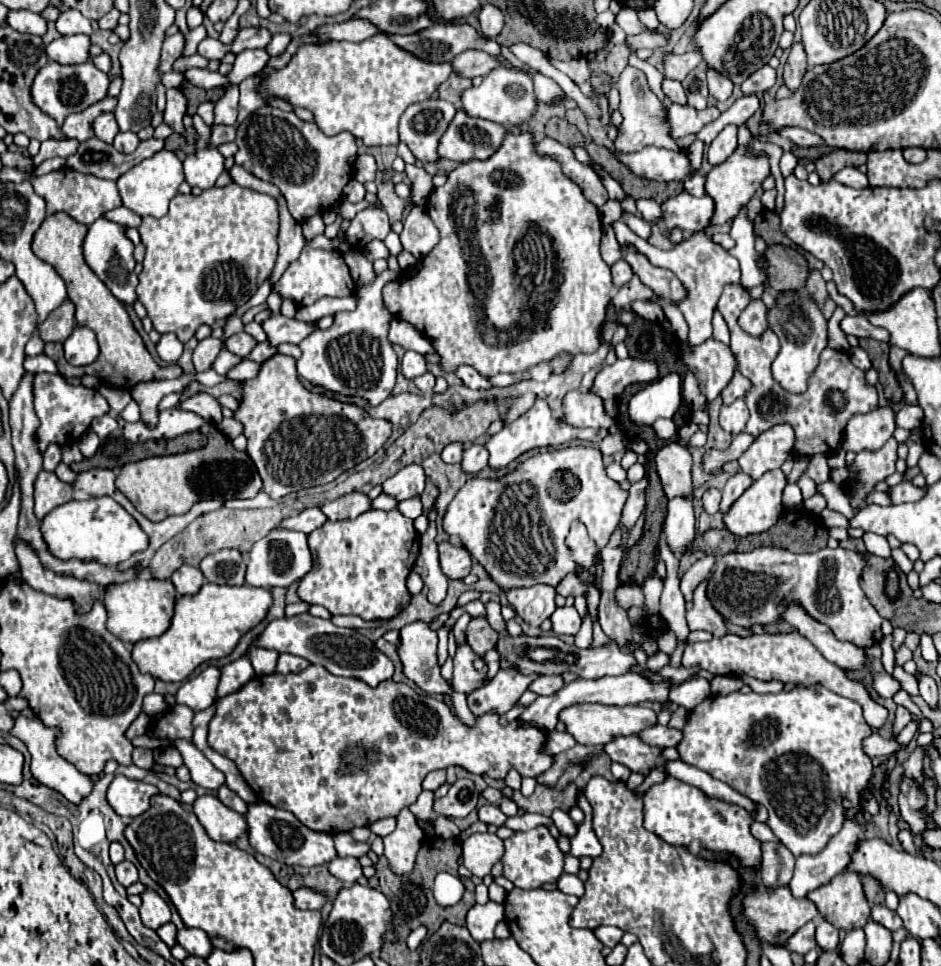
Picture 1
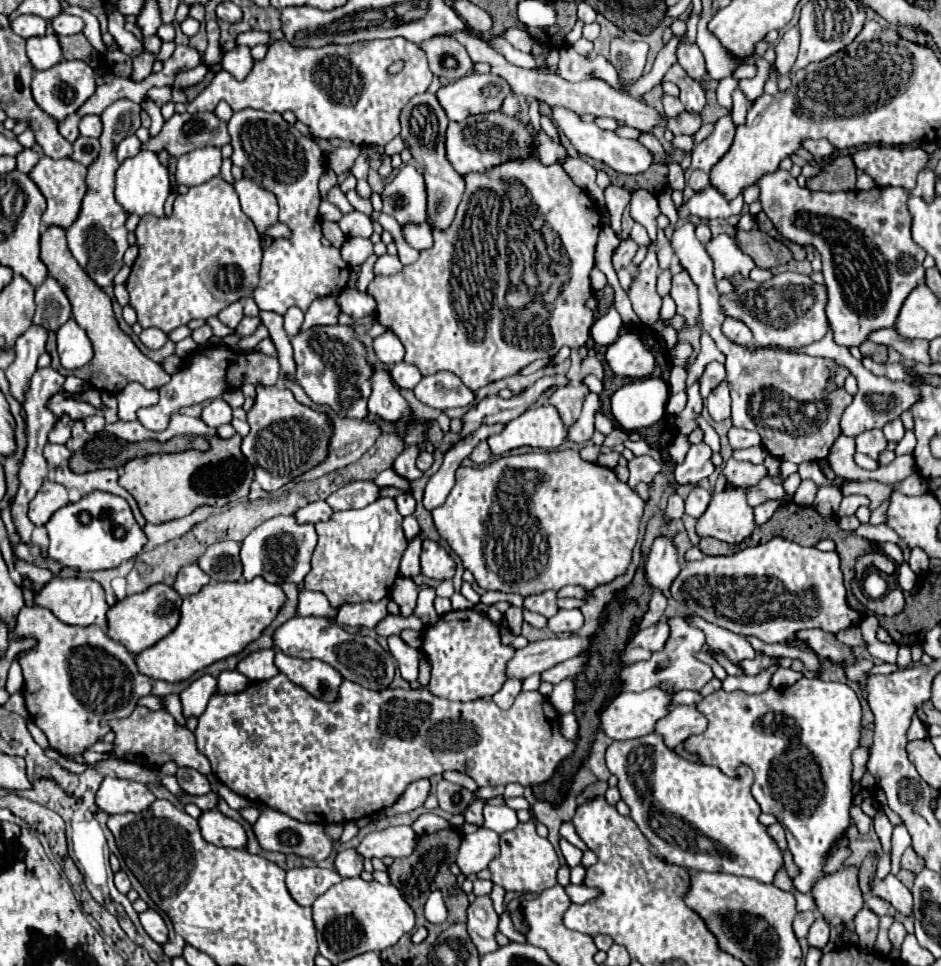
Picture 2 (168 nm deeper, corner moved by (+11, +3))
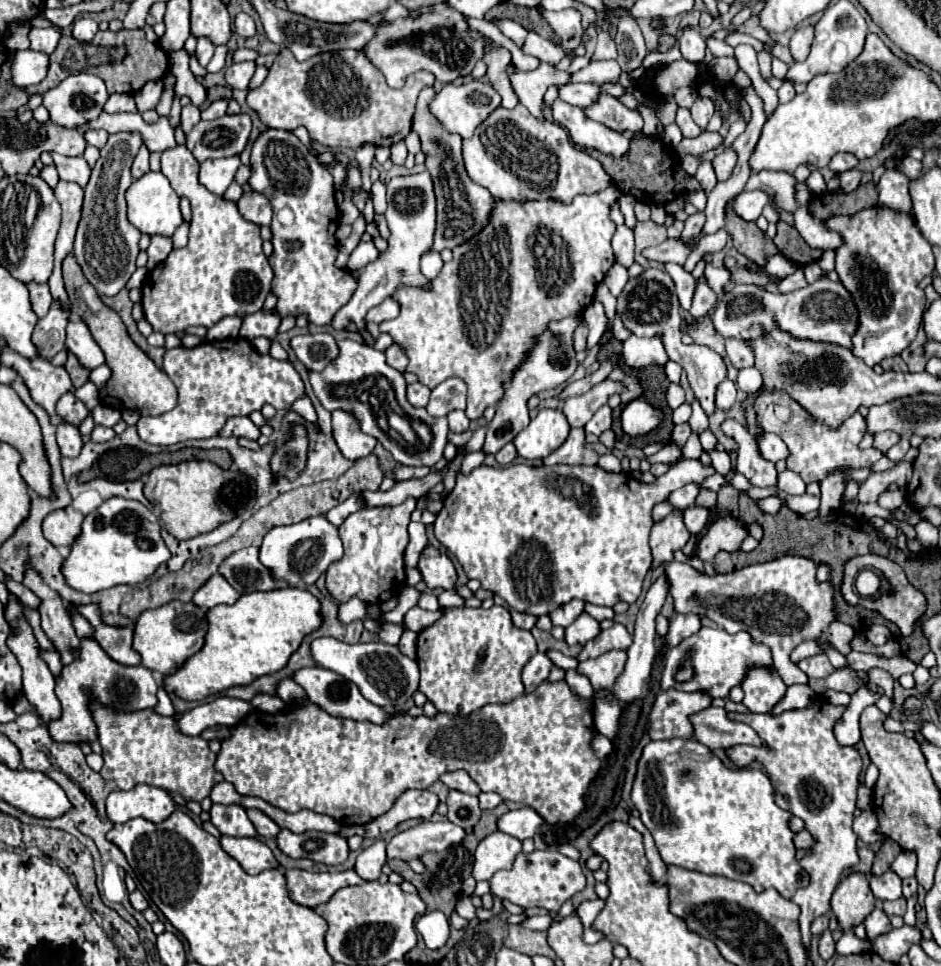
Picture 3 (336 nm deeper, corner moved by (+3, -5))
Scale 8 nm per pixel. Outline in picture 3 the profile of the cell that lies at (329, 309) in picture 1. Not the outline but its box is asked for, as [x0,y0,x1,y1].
[365,297,399,323]

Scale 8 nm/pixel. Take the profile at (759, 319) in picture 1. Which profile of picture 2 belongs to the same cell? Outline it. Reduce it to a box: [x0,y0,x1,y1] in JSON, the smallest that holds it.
[723,317,753,345]

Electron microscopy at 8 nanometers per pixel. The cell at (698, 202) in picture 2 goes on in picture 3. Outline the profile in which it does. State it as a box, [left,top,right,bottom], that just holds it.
[735,191,771,221]

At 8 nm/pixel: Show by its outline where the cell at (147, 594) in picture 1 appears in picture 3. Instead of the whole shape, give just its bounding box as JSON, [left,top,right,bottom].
[133,601,207,675]

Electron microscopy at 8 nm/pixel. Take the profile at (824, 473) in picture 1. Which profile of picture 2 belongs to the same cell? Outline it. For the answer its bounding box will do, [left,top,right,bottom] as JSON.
[793,479,819,507]

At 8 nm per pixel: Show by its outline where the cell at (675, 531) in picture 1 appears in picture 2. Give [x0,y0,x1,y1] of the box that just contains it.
[645,535,681,591]

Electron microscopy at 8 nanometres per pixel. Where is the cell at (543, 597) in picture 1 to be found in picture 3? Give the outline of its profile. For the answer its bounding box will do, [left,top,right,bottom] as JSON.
[549,599,585,627]

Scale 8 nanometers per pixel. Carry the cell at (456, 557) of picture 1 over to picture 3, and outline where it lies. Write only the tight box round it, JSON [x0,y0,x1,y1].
[417,545,457,589]

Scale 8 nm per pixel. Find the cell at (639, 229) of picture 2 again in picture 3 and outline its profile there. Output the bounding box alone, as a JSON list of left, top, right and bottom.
[667,263,697,309]

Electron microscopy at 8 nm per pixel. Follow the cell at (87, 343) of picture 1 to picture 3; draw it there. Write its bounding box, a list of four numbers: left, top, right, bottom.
[65,319,105,369]

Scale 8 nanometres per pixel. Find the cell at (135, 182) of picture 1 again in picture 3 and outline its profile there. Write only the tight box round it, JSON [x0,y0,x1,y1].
[127,171,183,237]

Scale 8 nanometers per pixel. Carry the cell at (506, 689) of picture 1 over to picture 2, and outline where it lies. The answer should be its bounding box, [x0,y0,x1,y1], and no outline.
[507,637,589,679]

